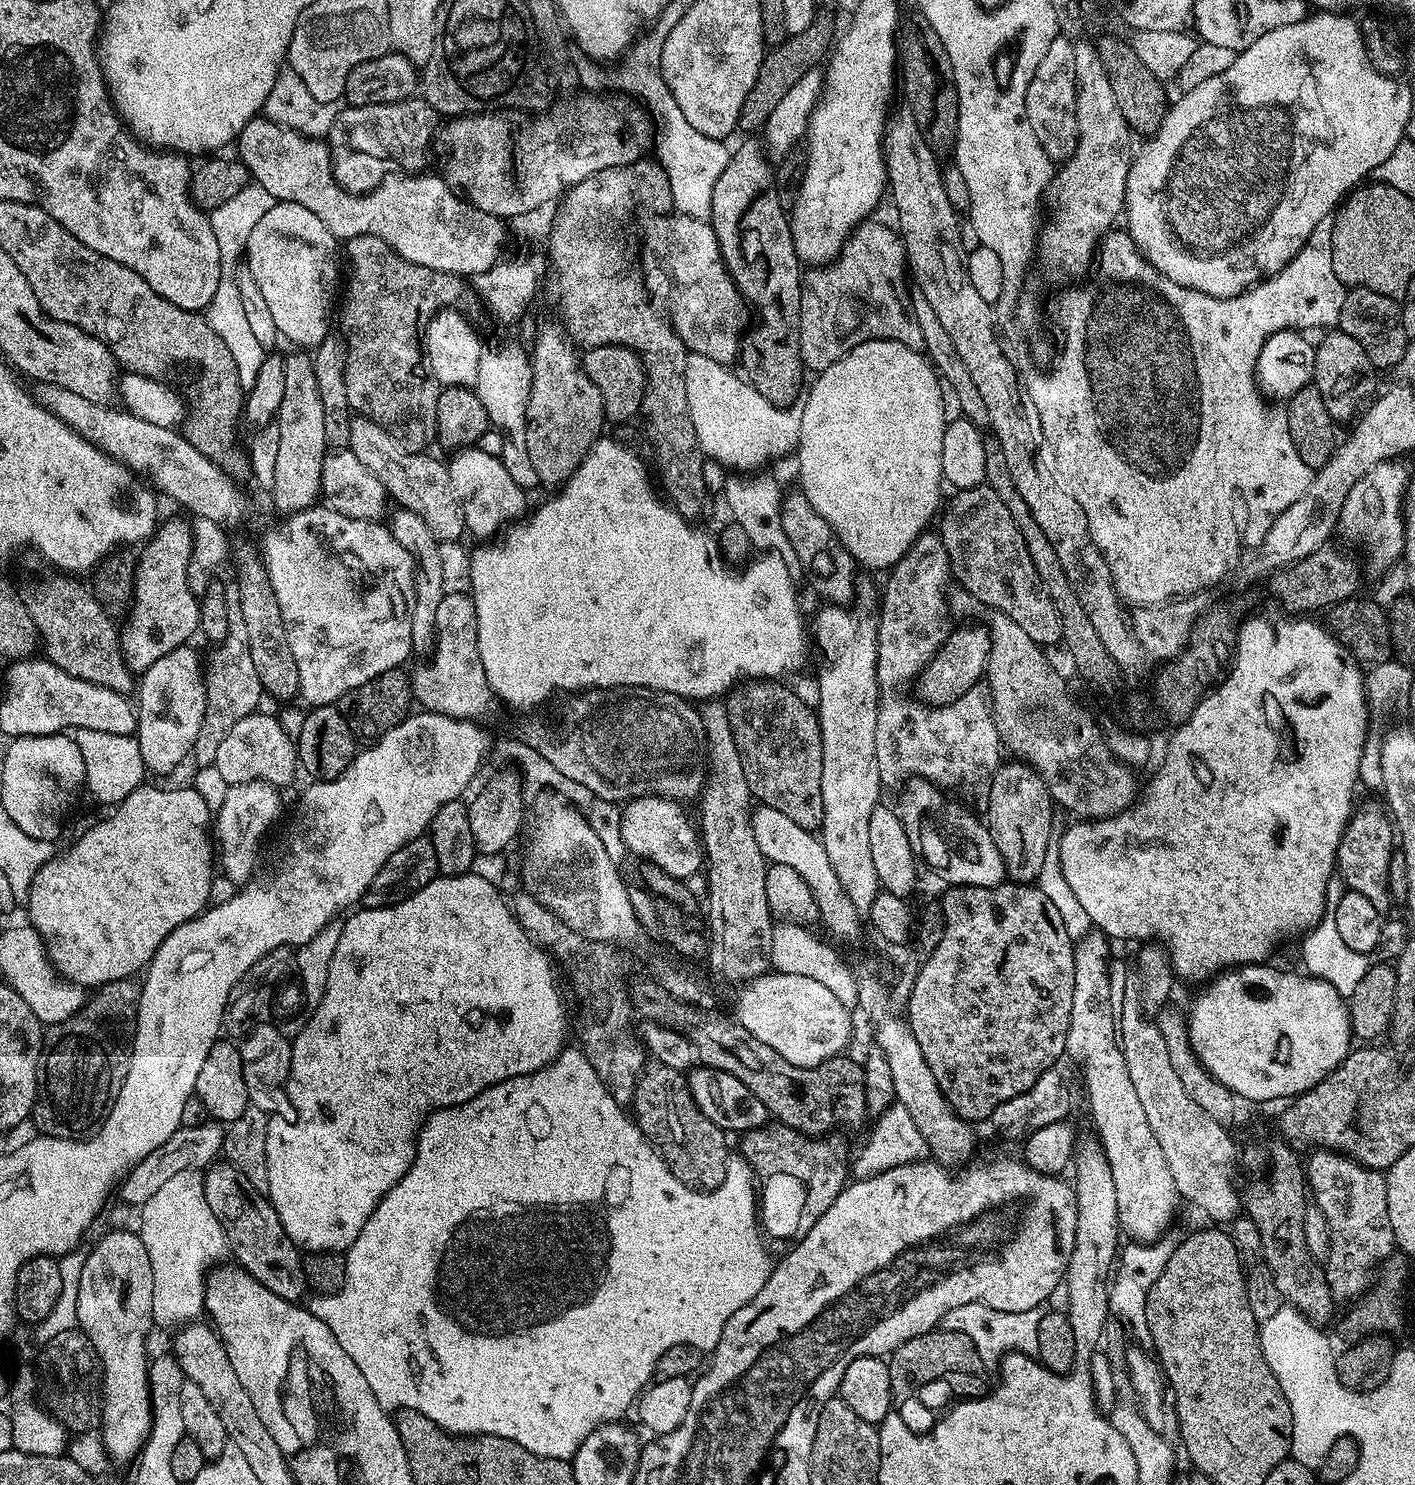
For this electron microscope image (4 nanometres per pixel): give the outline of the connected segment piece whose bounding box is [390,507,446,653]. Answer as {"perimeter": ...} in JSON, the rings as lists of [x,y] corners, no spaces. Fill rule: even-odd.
{"perimeter":[[[402,507],[395,509],[390,531],[392,537],[414,558],[414,598],[412,599],[412,647],[417,653],[427,653],[436,642],[436,615],[438,602],[442,602],[444,585],[444,560],[440,557],[441,545],[430,534],[430,526],[410,510]]]}

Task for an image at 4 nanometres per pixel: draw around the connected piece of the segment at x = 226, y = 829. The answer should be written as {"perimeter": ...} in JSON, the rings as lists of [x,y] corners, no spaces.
{"perimeter":[[[261,780],[234,784],[226,790],[226,798],[222,806],[214,812],[214,840],[220,844],[218,868],[223,879],[239,886],[245,884],[257,871],[256,859],[260,856],[260,839],[268,832],[268,827],[280,816],[281,789],[274,784]]]}

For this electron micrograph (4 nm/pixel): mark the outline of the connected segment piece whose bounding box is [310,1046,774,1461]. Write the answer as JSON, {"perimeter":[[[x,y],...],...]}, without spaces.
{"perimeter":[[[568,1046],[542,1070],[531,1072],[529,1076],[519,1076],[518,1078],[510,1078],[506,1082],[498,1082],[466,1102],[455,1104],[449,1108],[436,1109],[424,1121],[424,1125],[420,1127],[420,1134],[416,1138],[416,1153],[410,1170],[378,1202],[374,1214],[370,1214],[366,1226],[362,1226],[358,1238],[354,1238],[354,1242],[348,1247],[344,1256],[346,1262],[344,1285],[337,1292],[330,1293],[329,1296],[313,1295],[310,1310],[318,1319],[326,1322],[326,1326],[330,1326],[330,1330],[334,1334],[334,1338],[338,1338],[342,1350],[346,1350],[346,1354],[350,1354],[350,1358],[354,1358],[354,1362],[358,1362],[358,1370],[362,1370],[366,1382],[370,1382],[378,1402],[384,1409],[393,1410],[392,1408],[396,1408],[395,1410],[417,1412],[430,1418],[430,1422],[434,1422],[445,1432],[453,1433],[460,1438],[468,1438],[473,1434],[501,1436],[507,1440],[518,1442],[518,1446],[539,1456],[571,1461],[577,1450],[580,1449],[580,1443],[598,1425],[619,1421],[623,1417],[620,1415],[631,1404],[633,1407],[637,1403],[640,1393],[648,1387],[650,1381],[655,1377],[658,1358],[662,1354],[666,1354],[666,1350],[670,1350],[674,1346],[689,1344],[697,1348],[700,1353],[708,1354],[718,1346],[718,1338],[722,1338],[722,1330],[726,1326],[726,1322],[730,1322],[730,1314],[742,1310],[742,1306],[746,1306],[746,1302],[750,1302],[750,1298],[754,1298],[754,1294],[758,1294],[758,1290],[762,1290],[762,1286],[766,1286],[766,1278],[770,1278],[774,1260],[773,1257],[768,1257],[768,1248],[764,1245],[763,1239],[765,1240],[762,1235],[762,1224],[758,1219],[758,1188],[754,1183],[754,1173],[750,1165],[747,1164],[744,1168],[732,1168],[732,1176],[726,1176],[722,1186],[718,1186],[712,1192],[698,1192],[696,1189],[688,1188],[682,1182],[678,1182],[678,1178],[674,1178],[674,1174],[666,1166],[660,1153],[640,1133],[635,1119],[609,1094],[608,1087],[600,1081],[598,1074],[590,1066],[586,1054],[579,1047]]]}

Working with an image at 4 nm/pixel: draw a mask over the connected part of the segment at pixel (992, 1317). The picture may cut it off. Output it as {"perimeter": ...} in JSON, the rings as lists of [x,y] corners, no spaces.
{"perimeter":[[[984,1303],[954,1306],[950,1314],[942,1321],[943,1331],[960,1332],[967,1338],[969,1345],[975,1348],[985,1365],[996,1366],[1009,1352],[1021,1352],[1035,1357],[1038,1350],[1038,1322],[1042,1322],[1045,1309],[1022,1310],[1021,1312],[1003,1312],[994,1310]]]}

